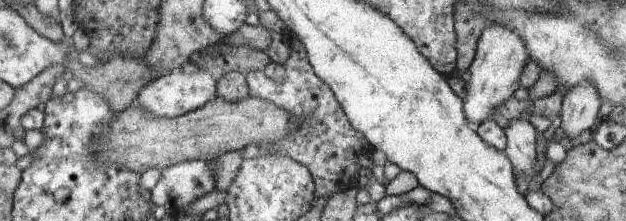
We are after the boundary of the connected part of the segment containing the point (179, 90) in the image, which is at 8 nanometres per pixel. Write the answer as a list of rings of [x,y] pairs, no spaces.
[[[176,69],[169,75],[163,75],[151,81],[141,92],[136,101],[142,110],[160,116],[160,118],[179,118],[206,106],[210,98],[218,97],[219,81],[212,77],[208,71],[198,70],[196,72],[183,72]]]

